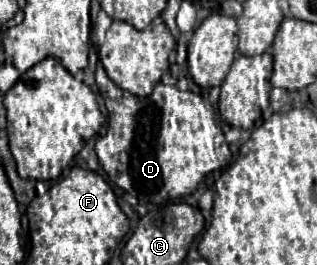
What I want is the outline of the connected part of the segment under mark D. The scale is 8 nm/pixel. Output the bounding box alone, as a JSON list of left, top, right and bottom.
[96,67,232,203]

